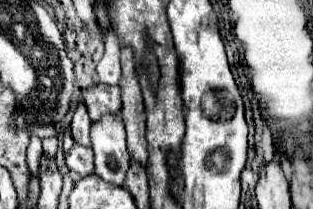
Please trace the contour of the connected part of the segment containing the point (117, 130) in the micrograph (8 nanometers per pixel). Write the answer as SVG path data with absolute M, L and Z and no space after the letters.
M104 114L92 122L90 140L96 156L96 174L110 184L122 186L130 166L122 118L118 114Z

